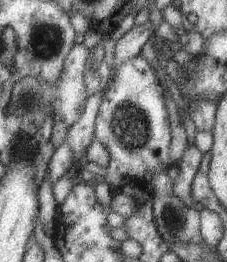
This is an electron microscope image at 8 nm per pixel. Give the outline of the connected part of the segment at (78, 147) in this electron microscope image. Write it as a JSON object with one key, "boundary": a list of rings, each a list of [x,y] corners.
{"boundary":[[[103,90],[88,98],[81,118],[67,132],[67,144],[71,146],[71,154],[73,154],[73,160],[75,162],[85,154],[85,148],[95,141],[94,129],[96,117],[99,113],[99,106],[103,102],[104,94],[105,91]]]}

